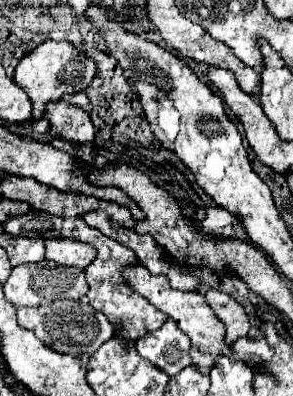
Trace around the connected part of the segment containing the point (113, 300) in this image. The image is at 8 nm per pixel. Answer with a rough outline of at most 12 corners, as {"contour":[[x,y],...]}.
{"contour":[[59,217],[55,237],[95,247],[87,297],[117,337],[137,341],[167,321],[121,281],[133,251],[81,217]]}

